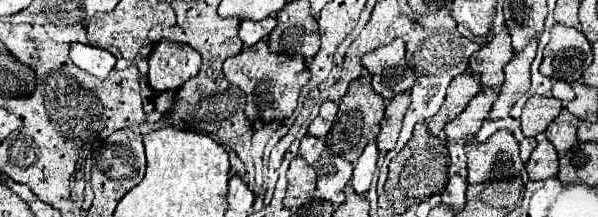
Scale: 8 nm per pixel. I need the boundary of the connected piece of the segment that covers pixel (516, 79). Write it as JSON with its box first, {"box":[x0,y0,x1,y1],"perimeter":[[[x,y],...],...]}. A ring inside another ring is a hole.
{"box":[490,40,538,120],"perimeter":[[[530,40],[530,44],[526,44],[526,48],[522,52],[518,52],[510,64],[506,64],[504,74],[506,80],[502,84],[502,90],[490,110],[490,120],[498,120],[508,116],[508,112],[512,110],[514,102],[524,96],[530,88],[530,64],[536,56],[536,48],[538,48],[538,40]]]}

